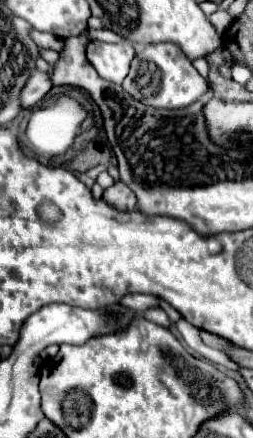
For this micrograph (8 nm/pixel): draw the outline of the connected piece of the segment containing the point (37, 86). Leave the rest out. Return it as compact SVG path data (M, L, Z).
M34 70L32 76L30 76L30 80L28 80L28 82L24 84L24 88L22 88L22 96L20 96L22 108L34 106L38 100L44 98L44 94L46 94L50 88L52 88L50 76L44 74L44 72L40 72L40 70Z

